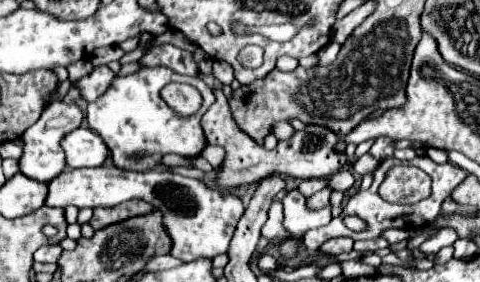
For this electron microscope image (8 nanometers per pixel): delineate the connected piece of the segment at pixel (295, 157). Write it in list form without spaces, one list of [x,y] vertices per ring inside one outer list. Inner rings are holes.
[[[213,88],[215,94],[215,103],[209,107],[209,111],[203,113],[201,117],[201,126],[205,132],[208,144],[225,147],[225,159],[221,167],[215,171],[215,185],[221,189],[231,189],[237,185],[249,185],[249,183],[261,183],[265,175],[291,175],[299,179],[311,179],[311,177],[327,177],[337,173],[345,163],[347,157],[345,153],[335,153],[335,143],[339,137],[317,125],[307,125],[305,131],[297,131],[289,141],[279,141],[277,149],[267,151],[265,147],[257,145],[249,135],[245,135],[231,117],[227,97],[223,91]],[[219,91],[219,93],[217,93]]]

